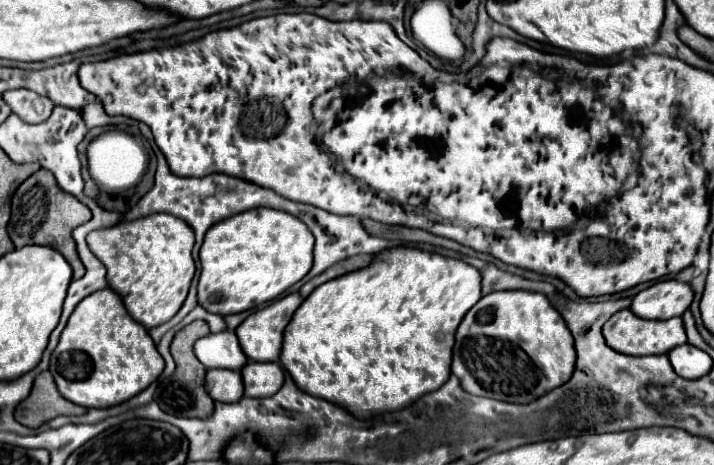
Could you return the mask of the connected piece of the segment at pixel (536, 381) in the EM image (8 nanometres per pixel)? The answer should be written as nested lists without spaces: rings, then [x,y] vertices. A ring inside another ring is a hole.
[[[500,290],[482,296],[456,332],[452,374],[474,396],[528,404],[572,376],[576,362],[570,330],[552,302],[530,290]]]

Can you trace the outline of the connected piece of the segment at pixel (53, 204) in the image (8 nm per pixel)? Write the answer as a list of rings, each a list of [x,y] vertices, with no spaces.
[[[40,168],[36,174],[26,178],[12,196],[12,218],[8,222],[8,234],[16,248],[22,248],[28,244],[52,246],[54,250],[64,254],[64,258],[68,260],[68,264],[74,270],[74,278],[82,278],[86,270],[76,252],[76,242],[72,238],[72,230],[88,220],[90,220],[88,206],[84,206],[76,196],[64,192],[56,184],[52,172]]]

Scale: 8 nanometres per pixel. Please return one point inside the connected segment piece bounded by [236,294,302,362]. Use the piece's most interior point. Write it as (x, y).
(260, 335)

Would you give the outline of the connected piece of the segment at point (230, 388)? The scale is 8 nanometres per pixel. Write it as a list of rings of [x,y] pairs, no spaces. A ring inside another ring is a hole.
[[[212,368],[206,372],[206,392],[218,402],[236,402],[242,398],[240,372],[226,368]]]

